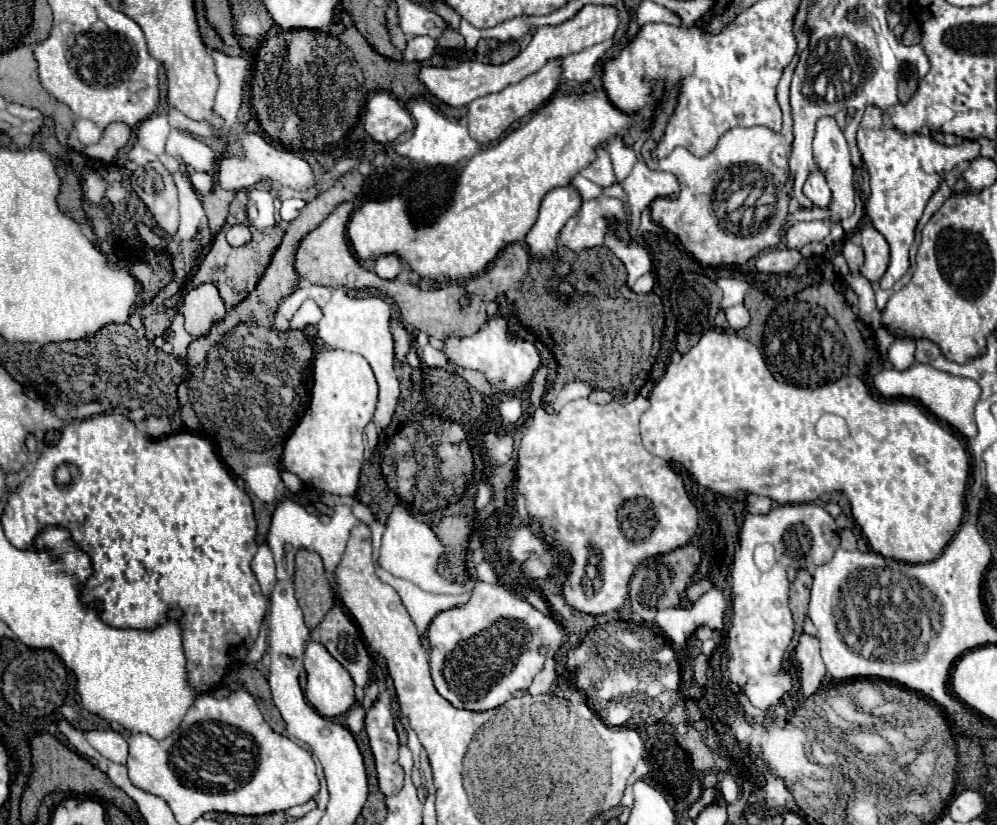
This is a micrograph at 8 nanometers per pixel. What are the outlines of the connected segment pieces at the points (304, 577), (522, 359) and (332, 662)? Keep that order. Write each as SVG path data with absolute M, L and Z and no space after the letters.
M298 550L294 586L298 604L304 610L306 626L314 630L334 604L334 592L326 578L322 560L316 552Z
M500 314L490 316L486 320L486 324L470 336L448 336L444 340L444 356L452 364L458 364L458 366L468 368L468 370L482 372L486 376L486 380L498 392L506 392L506 394L524 390L530 384L530 380L534 378L540 364L542 364L542 358L540 358L536 346L528 340L522 340L522 338L514 336L508 330L506 318L500 316Z
M316 642L306 644L304 668L307 674L305 697L322 716L336 718L336 716L346 714L352 708L352 704L356 702L356 698L354 698L354 680L348 674L348 670L336 658L332 658L328 654L328 650L322 644L316 644Z

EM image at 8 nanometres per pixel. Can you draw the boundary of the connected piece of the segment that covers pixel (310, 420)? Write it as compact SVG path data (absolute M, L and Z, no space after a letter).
M324 350L314 358L314 388L310 408L284 446L284 468L294 472L306 486L318 490L353 496L364 464L364 426L372 420L378 400L378 384L364 356Z

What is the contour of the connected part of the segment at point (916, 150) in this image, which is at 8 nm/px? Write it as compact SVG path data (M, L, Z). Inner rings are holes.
M874 104L866 106L862 114L856 142L864 168L870 176L870 198L866 200L866 214L874 228L890 244L890 266L880 280L880 288L890 290L910 266L908 250L914 244L916 224L922 218L928 200L940 188L940 180L960 162L974 160L980 152L980 144L964 140L960 146L946 146L936 142L932 136L906 134L894 124L888 124L884 112Z

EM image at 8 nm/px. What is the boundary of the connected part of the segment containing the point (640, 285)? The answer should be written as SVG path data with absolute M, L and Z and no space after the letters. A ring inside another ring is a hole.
M644 274L644 276L632 286L632 290L638 292L638 294L646 294L646 292L652 290L652 286L654 286L654 278L652 278L652 274Z

